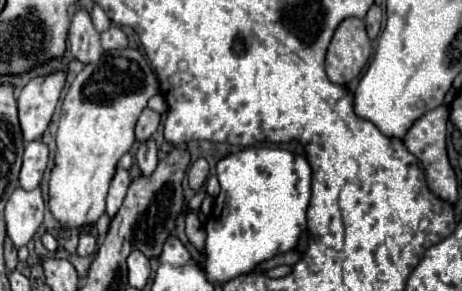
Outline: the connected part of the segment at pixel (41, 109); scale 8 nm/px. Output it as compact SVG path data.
M54 70L48 76L32 78L18 96L18 116L24 140L40 140L60 100L66 82L66 70Z

